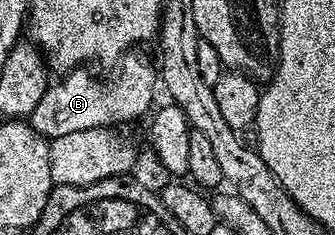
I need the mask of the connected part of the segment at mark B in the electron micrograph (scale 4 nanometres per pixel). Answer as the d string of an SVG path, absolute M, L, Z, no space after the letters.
M133 49L120 60L115 68L116 76L103 83L91 75L91 70L77 69L63 76L61 83L53 82L31 113L30 122L34 130L51 141L66 137L66 133L78 133L82 129L95 127L115 128L116 123L128 123L139 115L147 116L153 110L152 98L158 91L158 71L143 55L143 50Z

